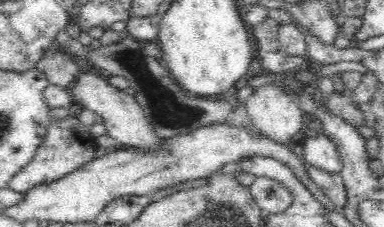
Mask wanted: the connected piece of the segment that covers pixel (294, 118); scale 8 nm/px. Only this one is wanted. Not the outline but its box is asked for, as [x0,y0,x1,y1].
[246,84,307,149]

